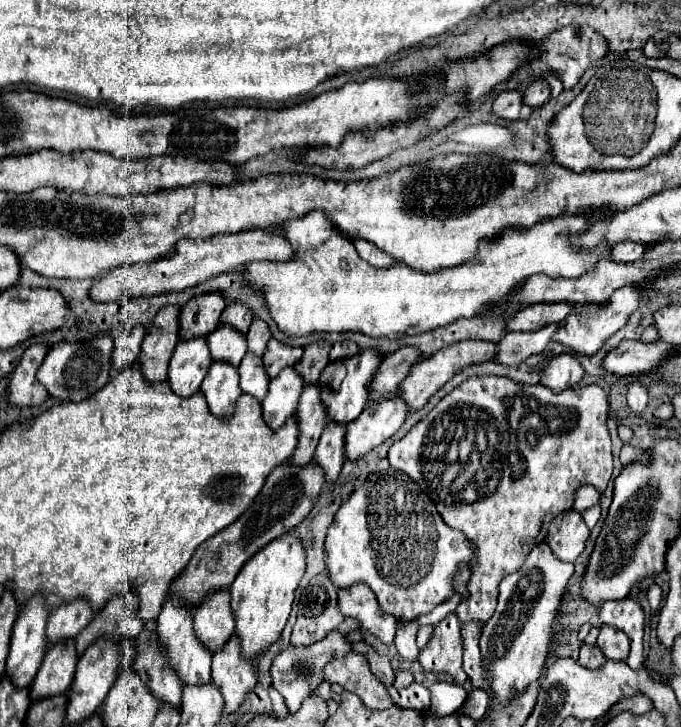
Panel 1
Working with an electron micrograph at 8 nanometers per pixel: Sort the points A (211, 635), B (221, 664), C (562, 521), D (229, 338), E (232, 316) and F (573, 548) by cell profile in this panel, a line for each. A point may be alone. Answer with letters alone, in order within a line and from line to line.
A
B
C F
D
E

